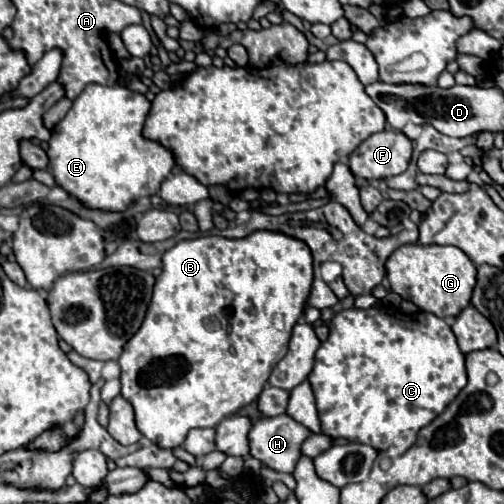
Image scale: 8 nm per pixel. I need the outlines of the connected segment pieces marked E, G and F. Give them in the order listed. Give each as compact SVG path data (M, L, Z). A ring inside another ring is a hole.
M87 85L83 93L73 101L73 107L67 111L67 115L51 129L47 155L51 159L51 173L57 185L61 185L67 193L75 195L83 205L103 211L125 211L125 207L133 199L155 195L163 179L175 167L175 157L173 151L143 135L149 111L151 101L147 101L145 95L131 91L123 85Z
M403 245L387 259L385 269L391 291L437 317L459 315L469 305L477 281L475 263L453 245Z
M379 131L367 137L351 155L349 167L355 177L387 179L407 169L413 153L413 141L403 133Z

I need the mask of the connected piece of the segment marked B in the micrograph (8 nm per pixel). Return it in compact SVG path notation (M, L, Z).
M255 231L245 239L225 239L225 237L209 235L209 237L181 241L173 249L169 249L163 255L163 273L157 277L157 283L155 283L155 289L153 289L153 299L151 299L151 305L147 309L145 321L143 321L141 329L125 343L123 353L119 357L121 385L123 385L121 395L133 405L135 423L137 423L137 429L141 431L141 435L147 437L149 441L157 443L161 449L175 449L175 447L183 445L183 441L187 439L187 433L191 429L195 429L195 427L217 427L217 423L223 417L233 415L241 407L255 401L259 397L259 393L263 391L271 369L287 353L291 329L305 309L305 301L307 301L309 289L311 289L311 283L313 283L313 259L311 259L309 247L303 241L291 239L283 233Z

